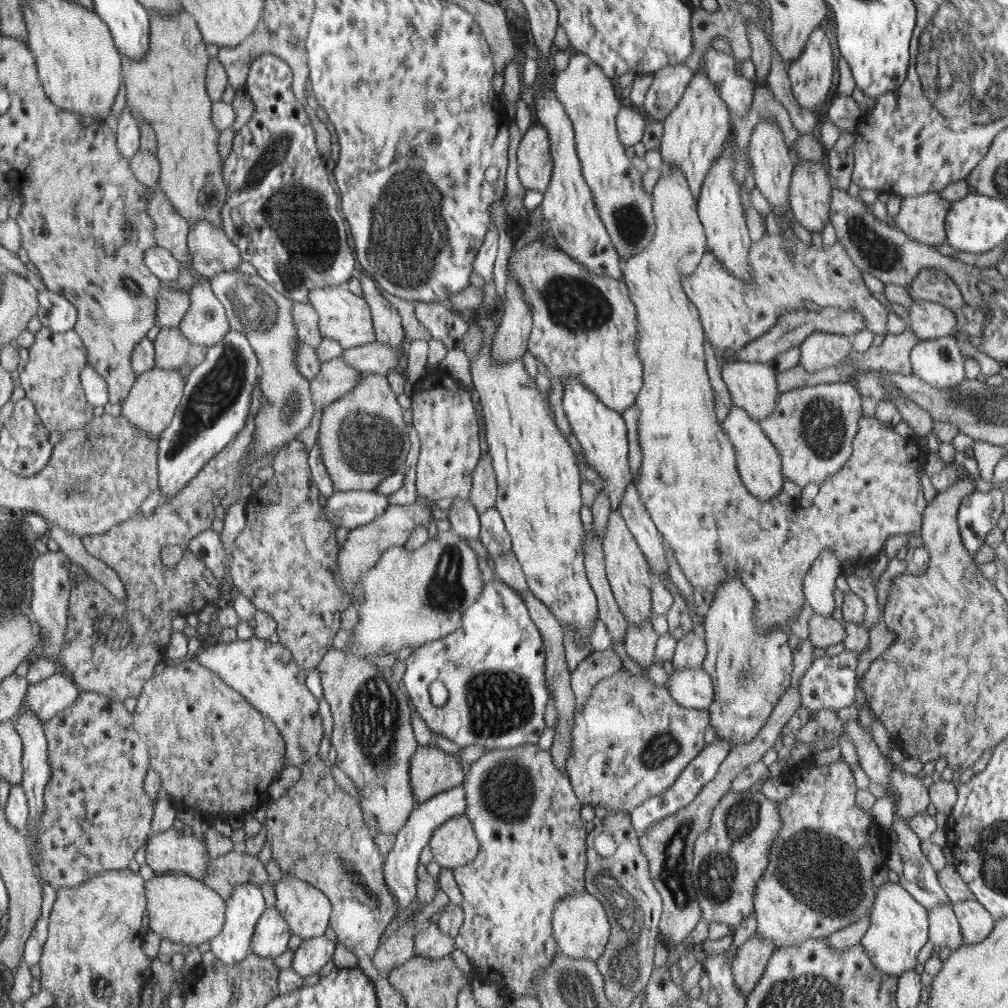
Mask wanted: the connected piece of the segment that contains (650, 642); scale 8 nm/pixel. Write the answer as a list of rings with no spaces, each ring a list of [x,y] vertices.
[[[650,620],[650,624],[632,624],[632,622],[628,622],[625,649],[628,656],[634,662],[638,662],[644,670],[648,670],[654,665],[658,637],[659,634],[656,632],[652,620]]]

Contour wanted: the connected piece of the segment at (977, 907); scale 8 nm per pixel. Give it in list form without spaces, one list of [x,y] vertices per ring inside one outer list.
[[[976,900],[953,903],[963,943],[975,945],[990,935],[995,925],[992,915]]]

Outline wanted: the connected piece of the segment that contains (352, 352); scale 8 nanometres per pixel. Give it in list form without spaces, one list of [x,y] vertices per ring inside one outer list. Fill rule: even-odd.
[[[376,340],[362,347],[344,349],[341,356],[348,365],[358,369],[358,372],[388,374],[398,365],[402,354],[404,354],[402,345],[392,347]]]

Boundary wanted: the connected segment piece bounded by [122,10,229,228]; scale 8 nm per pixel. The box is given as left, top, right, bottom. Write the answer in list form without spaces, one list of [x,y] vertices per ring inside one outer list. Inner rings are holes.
[[[182,10],[172,17],[160,17],[150,14],[152,27],[151,48],[142,60],[122,58],[125,68],[126,104],[133,117],[149,122],[157,136],[160,172],[160,188],[170,200],[176,212],[186,219],[192,227],[200,220],[208,220],[213,226],[222,228],[222,210],[229,198],[229,188],[222,176],[222,155],[218,152],[218,140],[221,132],[213,124],[210,116],[210,95],[206,94],[206,54],[205,40],[195,18]]]

